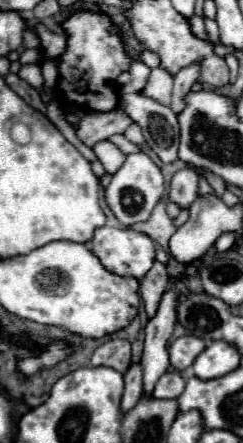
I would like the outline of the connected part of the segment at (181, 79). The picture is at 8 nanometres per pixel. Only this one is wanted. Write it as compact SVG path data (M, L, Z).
M193 62L177 72L175 86L173 86L173 102L171 102L171 110L175 114L181 112L181 102L185 98L185 94L191 90L191 86L197 82L199 74L201 74L201 62Z

